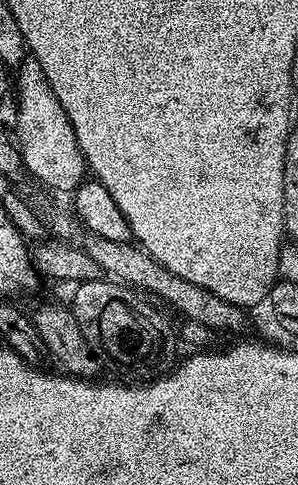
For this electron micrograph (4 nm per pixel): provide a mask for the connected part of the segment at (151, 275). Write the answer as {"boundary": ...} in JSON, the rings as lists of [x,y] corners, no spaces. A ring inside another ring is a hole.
{"boundary":[[[64,215],[47,217],[47,230],[52,235],[53,233],[56,234],[53,236],[57,240],[74,240],[75,246],[85,251],[90,257],[94,257],[94,261],[98,261],[101,272],[107,278],[122,283],[125,287],[146,292],[149,296],[157,295],[162,302],[169,303],[170,306],[174,307],[184,319],[198,321],[199,324],[208,327],[212,333],[240,331],[247,325],[248,319],[244,316],[245,308],[243,306],[222,301],[222,297],[202,289],[202,285],[194,285],[192,279],[183,279],[177,275],[172,275],[170,269],[166,269],[166,265],[154,261],[154,257],[150,257],[150,253],[135,242],[106,241],[106,237],[84,233],[80,233],[80,236],[75,239],[77,224],[71,218],[69,219]]]}

